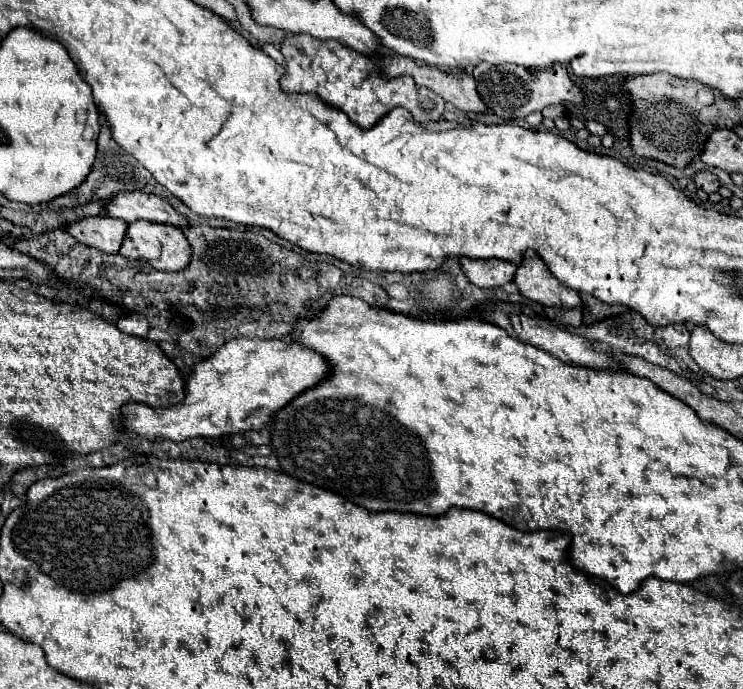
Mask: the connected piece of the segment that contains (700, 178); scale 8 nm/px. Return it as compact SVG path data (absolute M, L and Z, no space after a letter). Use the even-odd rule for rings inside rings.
M697 172L695 174L695 184L697 184L697 188L701 188L701 190L705 190L707 194L709 192L717 192L719 190L719 186L721 186L721 182L717 180L717 176L715 174L711 174L711 172Z

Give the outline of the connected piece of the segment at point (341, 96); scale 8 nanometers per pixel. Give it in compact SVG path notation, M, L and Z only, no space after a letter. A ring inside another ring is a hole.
M293 34L293 36L287 36L283 46L281 46L281 52L285 56L285 76L281 78L281 88L283 92L287 94L317 94L325 104L329 106L335 106L337 110L345 112L349 116L349 120L353 124L357 124L361 130L369 130L373 128L387 112L391 112L393 108L407 108L415 120L419 122L431 122L431 120L441 120L443 116L443 106L445 106L445 100L441 96L437 96L433 90L429 88L423 88L423 86L417 86L413 82L411 76L397 76L397 78L381 78L379 72L377 72L377 66L363 54L347 48L345 44L337 42L337 40L317 40L309 34Z

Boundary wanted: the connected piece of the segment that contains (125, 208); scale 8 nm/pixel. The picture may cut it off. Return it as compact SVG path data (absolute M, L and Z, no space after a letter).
M119 192L105 204L105 210L111 218L121 218L127 224L135 220L153 220L177 226L187 224L187 218L175 212L167 200L145 192Z

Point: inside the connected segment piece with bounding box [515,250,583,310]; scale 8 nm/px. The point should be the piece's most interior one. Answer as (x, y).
(535, 281)

